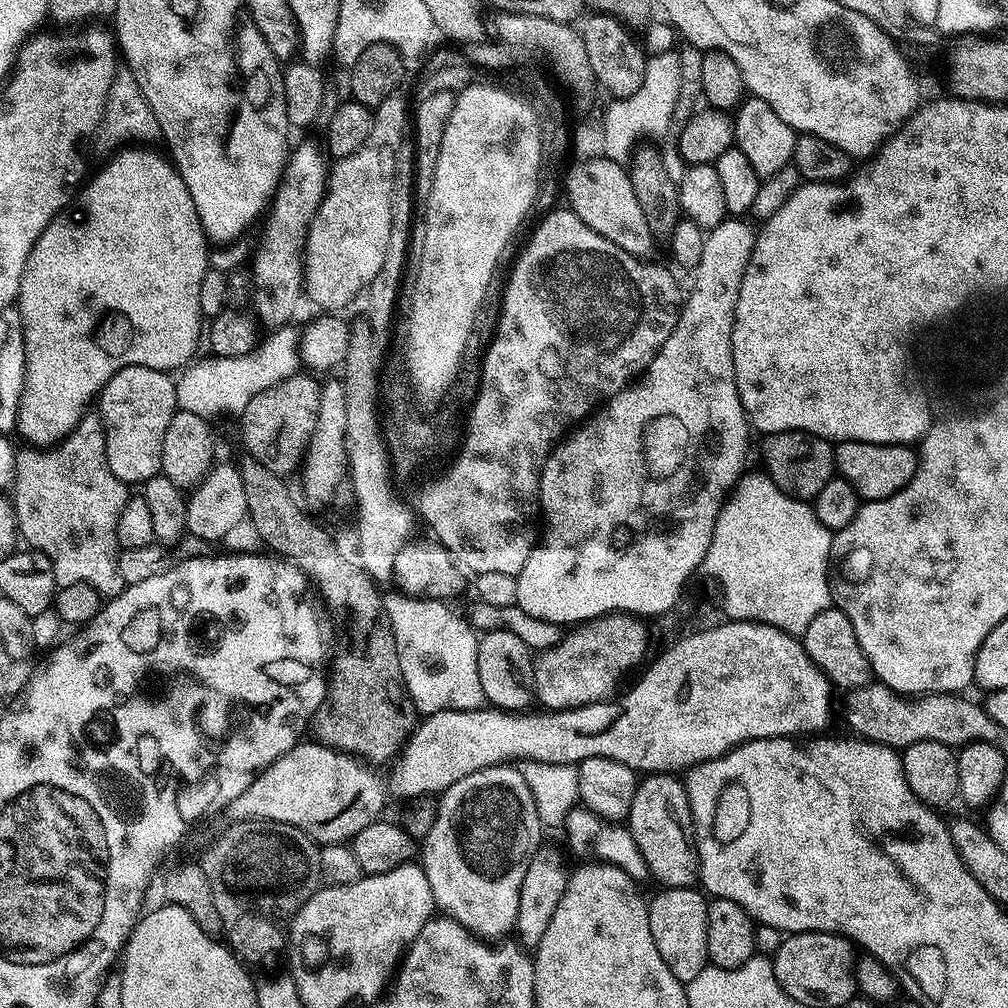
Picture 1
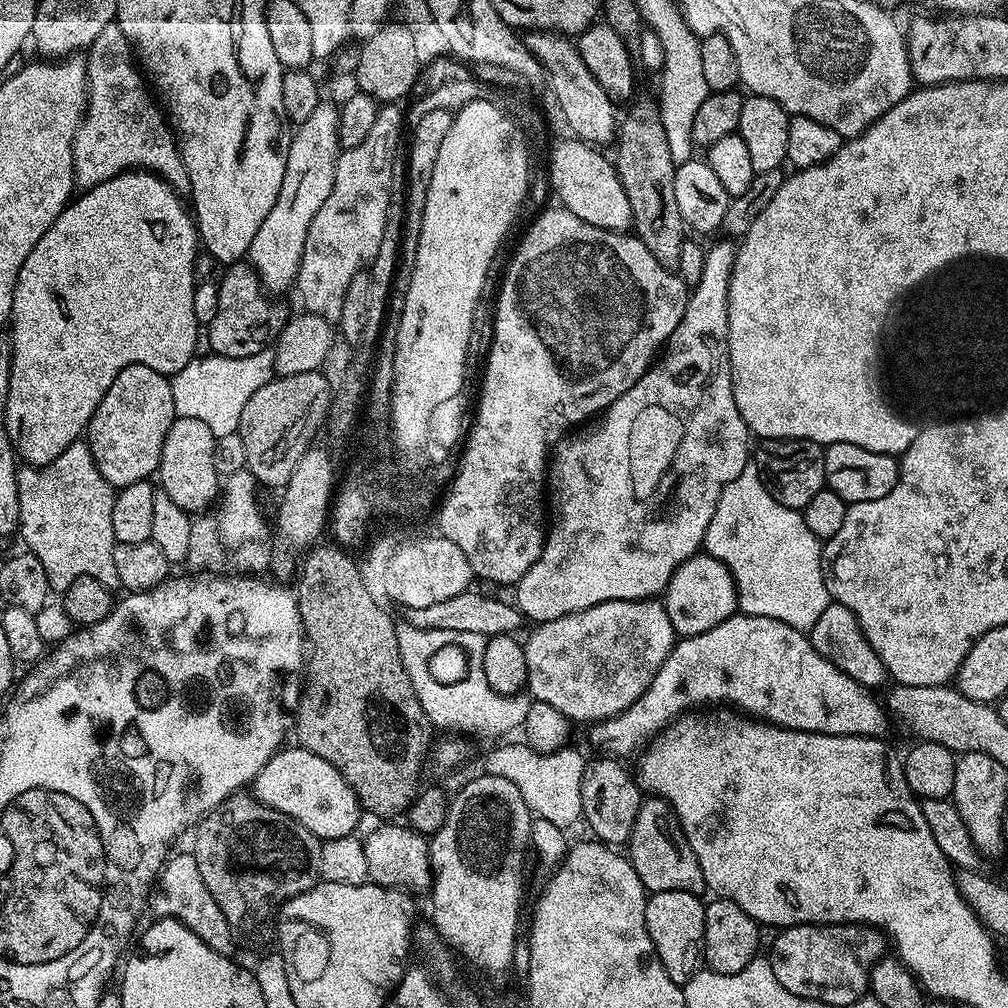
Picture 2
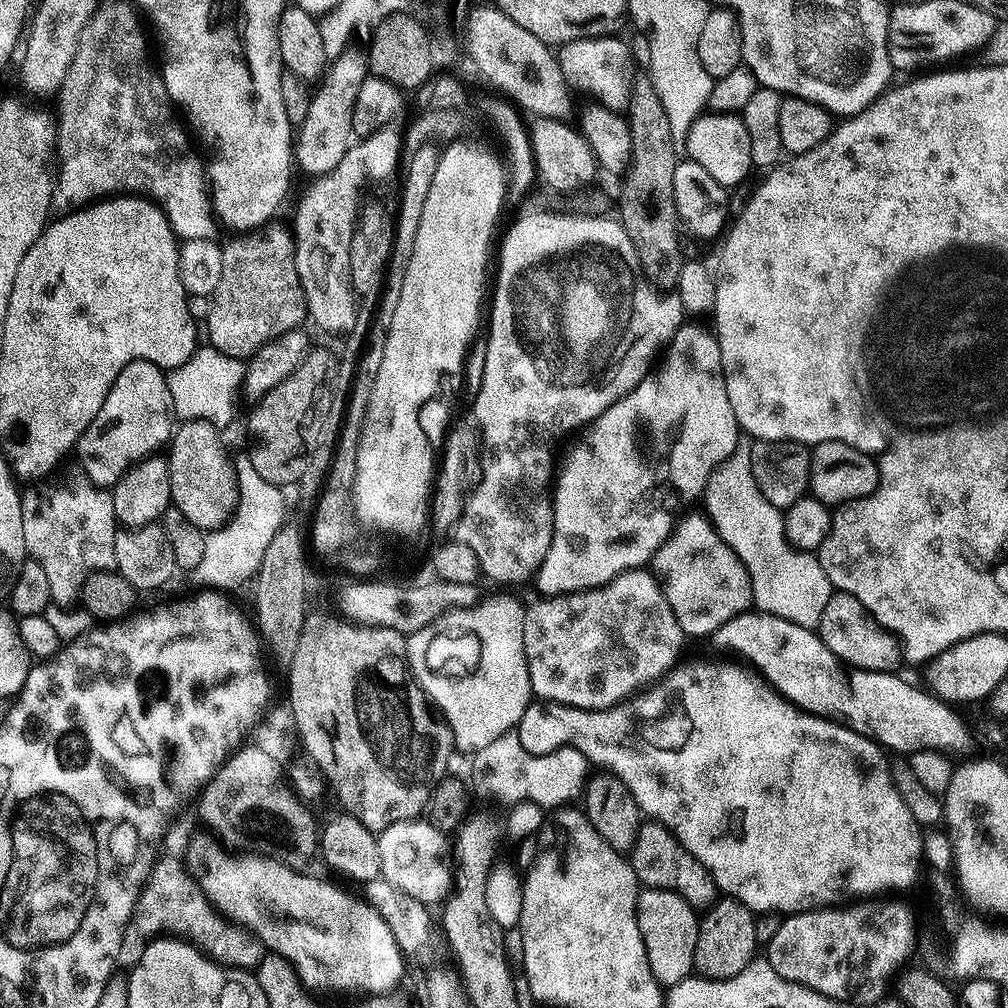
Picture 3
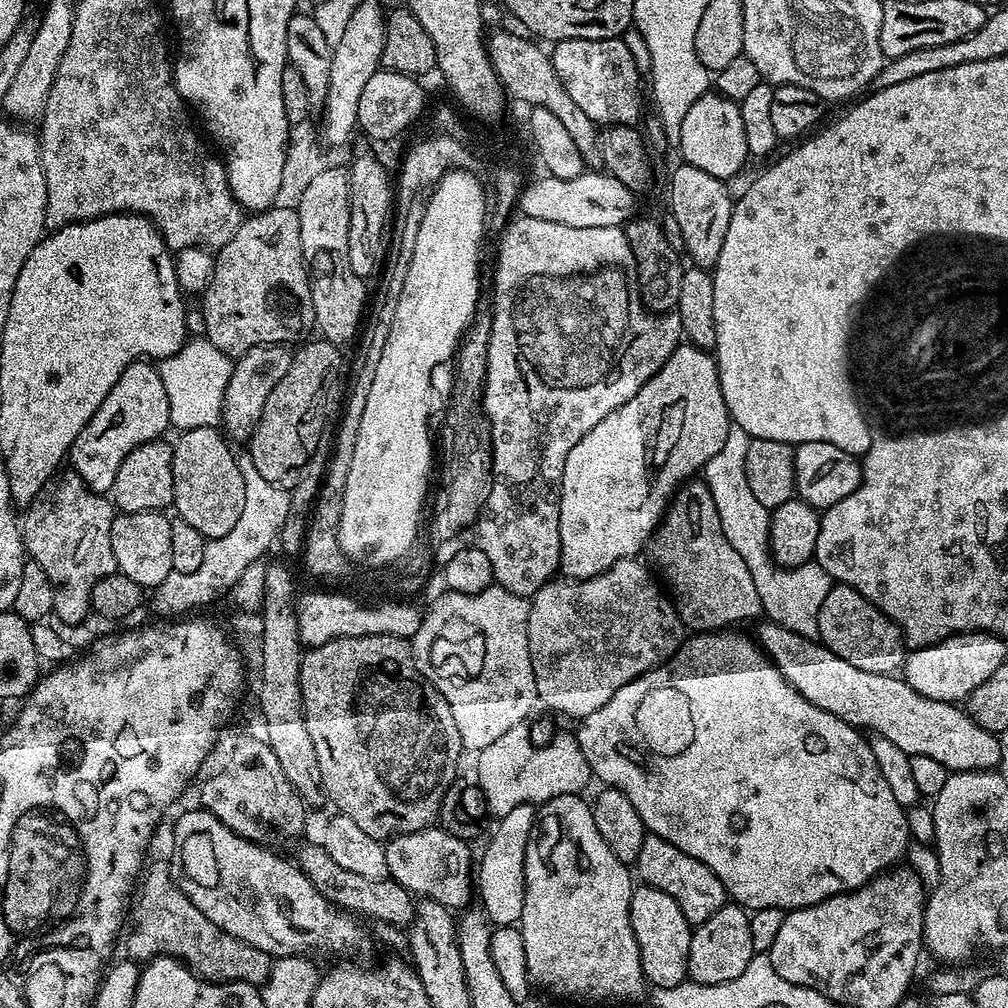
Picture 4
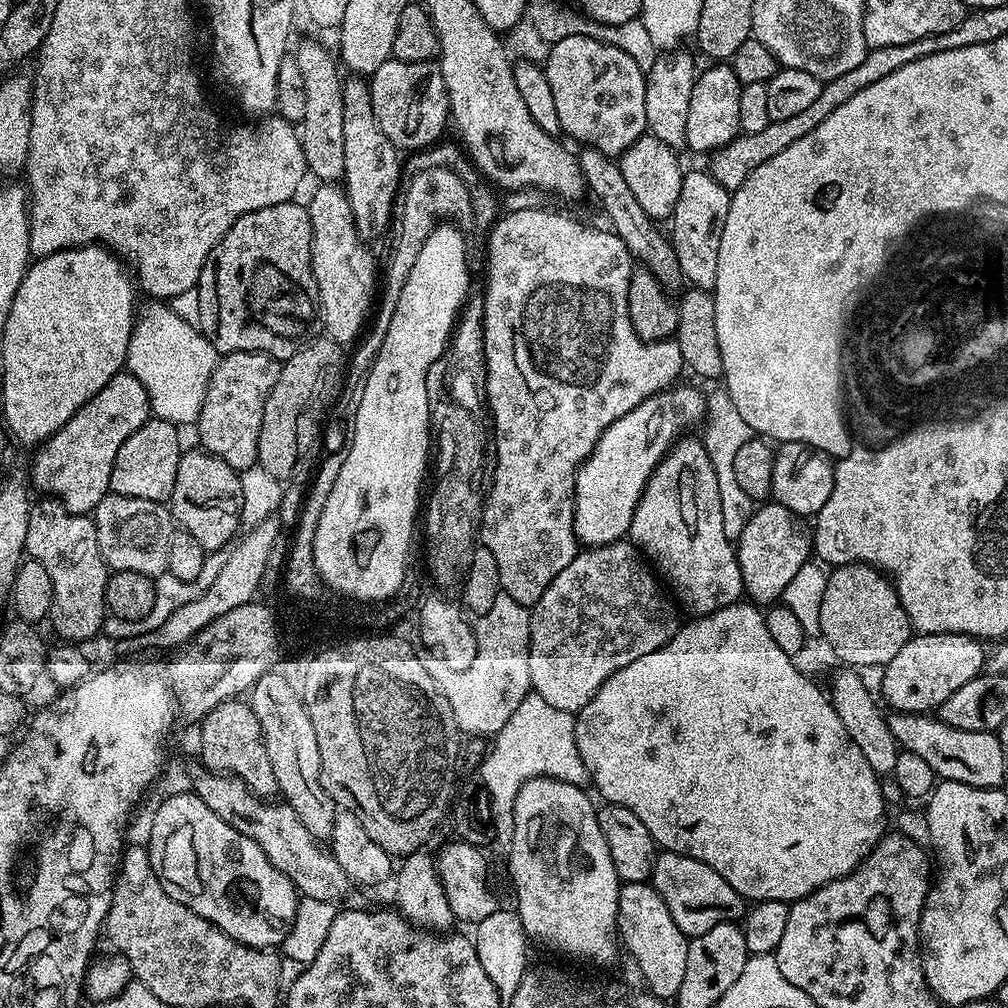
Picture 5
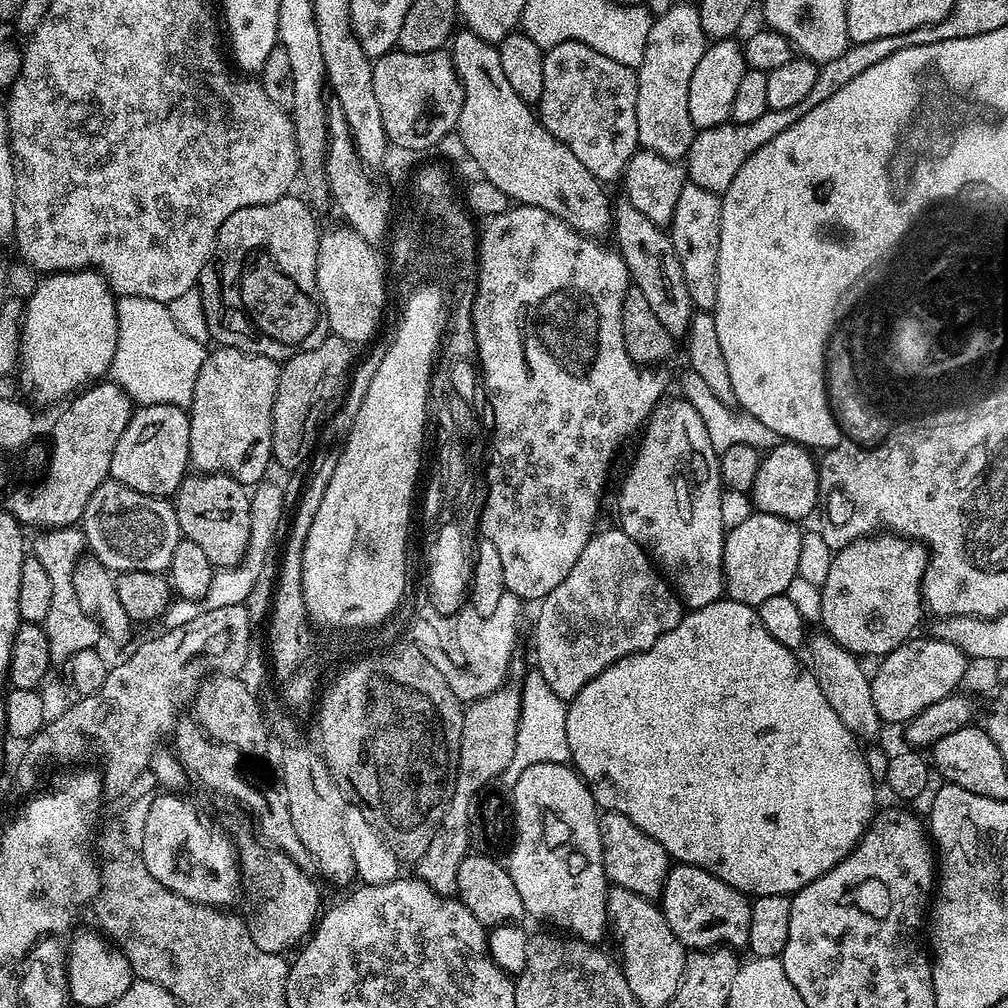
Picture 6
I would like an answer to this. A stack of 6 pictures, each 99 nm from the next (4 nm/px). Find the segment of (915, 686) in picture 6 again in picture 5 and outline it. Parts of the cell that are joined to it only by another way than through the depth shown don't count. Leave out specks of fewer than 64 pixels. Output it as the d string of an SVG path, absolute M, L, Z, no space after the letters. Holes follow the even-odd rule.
M930 632L927 634L913 635L911 640L906 642L906 646L902 646L902 650L898 650L898 654L894 654L894 658L890 658L890 662L883 665L880 676L880 692L884 695L883 703L889 704L892 712L907 712L909 714L928 714L933 710L939 709L942 702L946 702L946 698L950 698L950 694L954 694L954 690L959 690L961 686L966 686L966 682L970 682L975 676L981 675L984 671L984 659L986 657L986 649L977 637L963 636L961 632Z

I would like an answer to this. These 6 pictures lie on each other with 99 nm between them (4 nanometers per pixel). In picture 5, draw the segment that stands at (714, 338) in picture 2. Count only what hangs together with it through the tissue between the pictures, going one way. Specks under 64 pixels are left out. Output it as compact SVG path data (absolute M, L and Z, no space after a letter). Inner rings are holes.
M676 386L671 390L658 393L657 396L646 398L634 410L630 410L630 414L622 414L618 422L614 422L601 434L594 450L580 465L576 472L574 530L577 541L581 545L596 548L600 544L612 544L616 540L623 540L627 537L632 515L638 506L650 474L664 459L664 453L672 447L677 437L688 430L683 430L683 428L688 428L691 424L699 425L703 421L705 393L695 392L692 388L680 387Z

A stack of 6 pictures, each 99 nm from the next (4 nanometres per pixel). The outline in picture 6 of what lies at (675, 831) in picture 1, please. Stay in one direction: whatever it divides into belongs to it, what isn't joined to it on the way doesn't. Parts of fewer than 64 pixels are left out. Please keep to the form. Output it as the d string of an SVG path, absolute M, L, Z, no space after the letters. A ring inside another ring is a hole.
M673 863L668 869L658 904L670 930L683 942L685 949L699 950L717 946L727 946L733 950L747 949L752 905L749 897L734 890L734 886L722 882L722 878L693 864Z

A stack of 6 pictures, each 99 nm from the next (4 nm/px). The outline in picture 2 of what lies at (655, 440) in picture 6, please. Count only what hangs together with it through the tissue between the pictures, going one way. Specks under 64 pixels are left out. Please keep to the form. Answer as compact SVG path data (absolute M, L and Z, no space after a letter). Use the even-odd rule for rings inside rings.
M697 554L682 562L668 580L668 587L662 596L664 609L668 611L670 622L677 637L706 634L714 626L726 622L737 615L736 583L730 570L718 558L707 554Z

